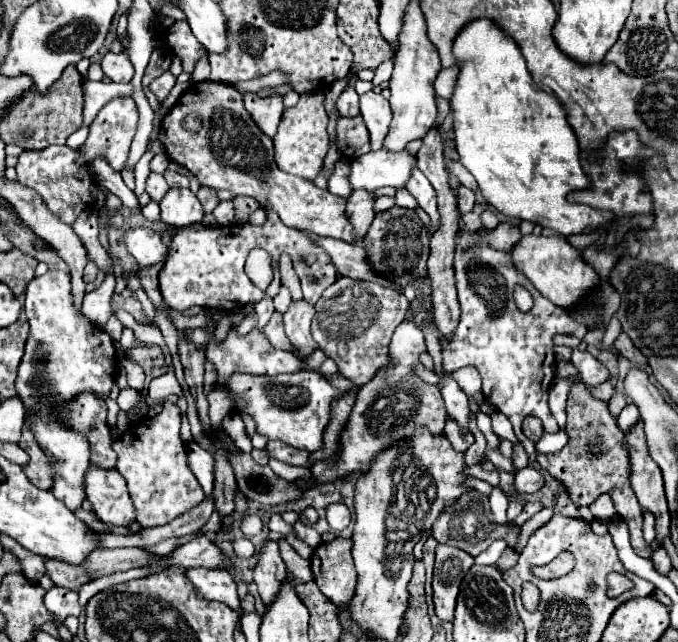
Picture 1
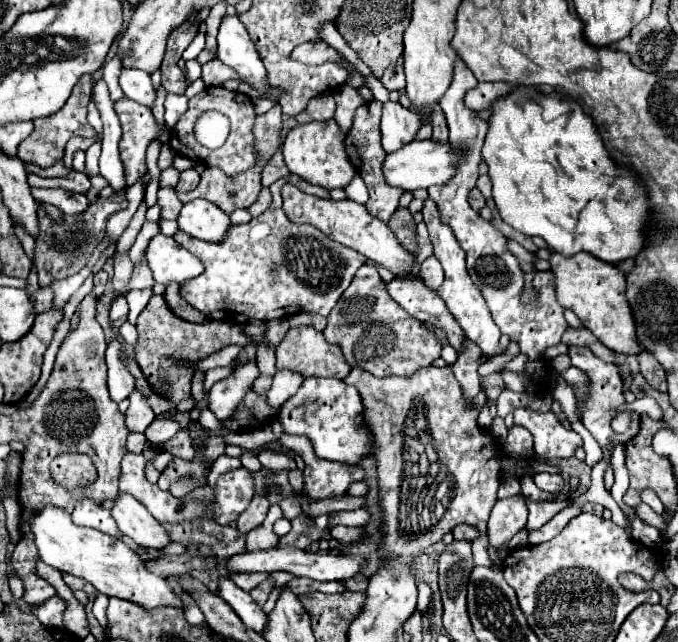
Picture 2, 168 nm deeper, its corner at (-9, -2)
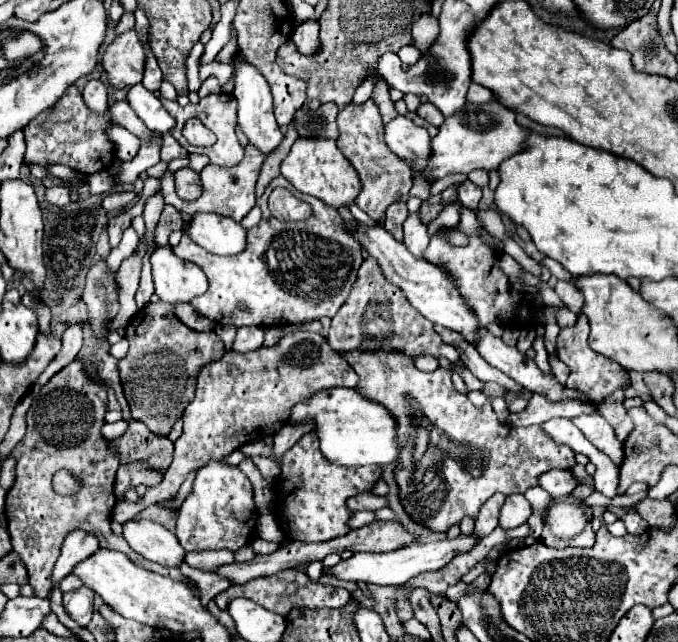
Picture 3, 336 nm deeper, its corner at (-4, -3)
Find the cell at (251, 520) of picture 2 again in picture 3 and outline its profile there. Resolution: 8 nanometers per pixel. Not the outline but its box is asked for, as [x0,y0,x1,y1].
[274,424,310,462]

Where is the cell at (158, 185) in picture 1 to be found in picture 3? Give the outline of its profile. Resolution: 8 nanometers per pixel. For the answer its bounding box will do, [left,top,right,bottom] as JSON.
[154,206,182,246]

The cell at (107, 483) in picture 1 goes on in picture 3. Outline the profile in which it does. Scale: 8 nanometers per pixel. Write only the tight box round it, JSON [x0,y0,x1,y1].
[124,520,186,568]

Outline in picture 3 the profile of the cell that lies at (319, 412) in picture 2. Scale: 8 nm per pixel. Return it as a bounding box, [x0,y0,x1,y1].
[290,388,398,466]

